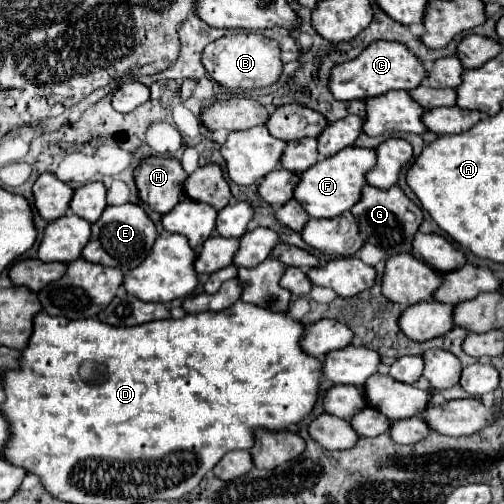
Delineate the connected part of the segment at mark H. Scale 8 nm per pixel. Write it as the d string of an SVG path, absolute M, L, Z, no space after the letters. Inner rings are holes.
M145 157L135 167L133 179L139 199L165 215L177 205L187 173L173 157Z

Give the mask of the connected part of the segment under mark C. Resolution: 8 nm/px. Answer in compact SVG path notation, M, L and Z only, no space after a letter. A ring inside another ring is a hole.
M373 41L369 47L361 51L359 57L339 63L331 69L329 75L329 91L337 101L353 101L353 99L367 99L383 95L391 89L415 89L425 79L425 69L421 61L401 43L391 41Z

